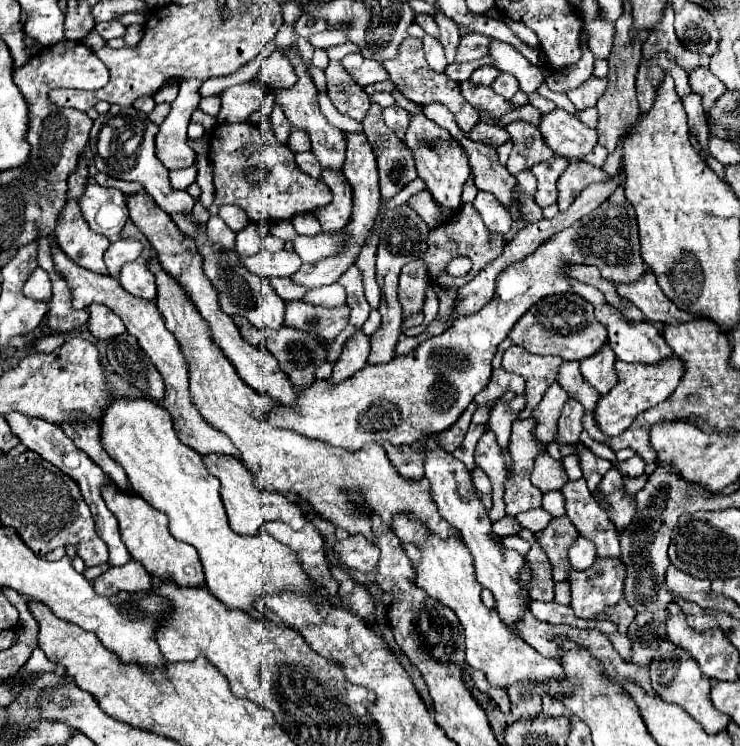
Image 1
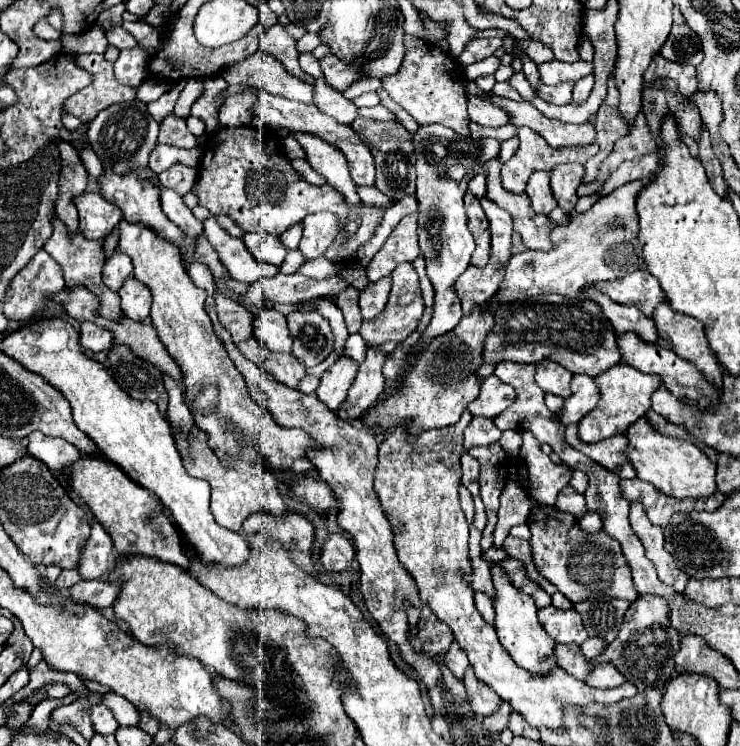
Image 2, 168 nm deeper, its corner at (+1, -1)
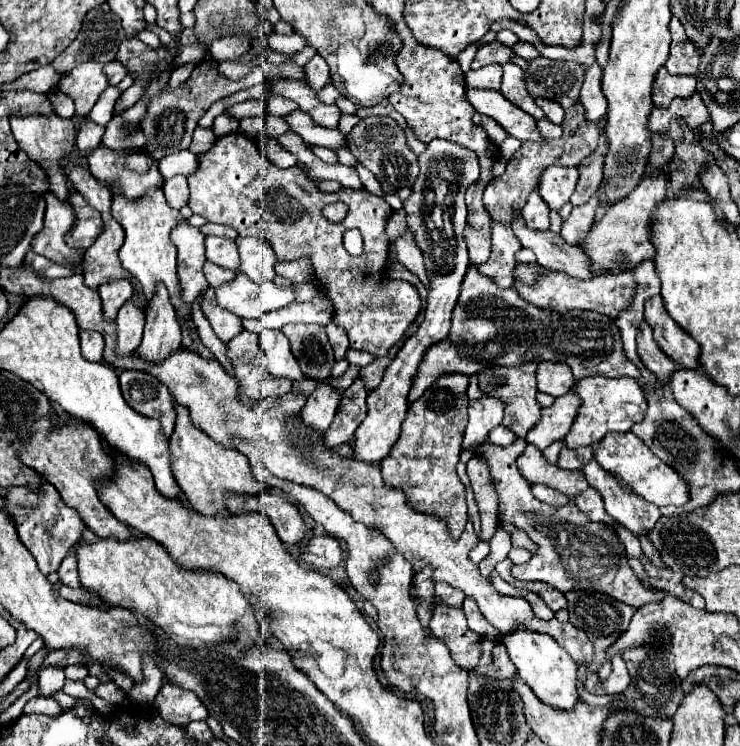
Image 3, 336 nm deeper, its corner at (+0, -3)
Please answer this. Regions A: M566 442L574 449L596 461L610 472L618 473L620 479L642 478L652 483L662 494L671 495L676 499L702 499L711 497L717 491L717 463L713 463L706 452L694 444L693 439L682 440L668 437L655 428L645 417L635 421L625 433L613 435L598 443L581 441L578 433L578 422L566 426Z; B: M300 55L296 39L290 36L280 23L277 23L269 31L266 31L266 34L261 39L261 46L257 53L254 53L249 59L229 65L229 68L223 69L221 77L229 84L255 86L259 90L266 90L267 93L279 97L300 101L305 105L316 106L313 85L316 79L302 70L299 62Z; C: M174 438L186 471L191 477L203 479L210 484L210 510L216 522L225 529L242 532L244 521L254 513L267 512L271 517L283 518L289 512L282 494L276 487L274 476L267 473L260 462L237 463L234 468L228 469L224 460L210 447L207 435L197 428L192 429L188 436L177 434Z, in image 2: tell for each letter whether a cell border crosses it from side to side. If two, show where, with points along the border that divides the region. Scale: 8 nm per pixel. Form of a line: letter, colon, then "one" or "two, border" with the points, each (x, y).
A: two, border (625, 432), (628, 440), (629, 461), (637, 477)
B: two, border (260, 49), (275, 56), (295, 76), (312, 84)
C: one

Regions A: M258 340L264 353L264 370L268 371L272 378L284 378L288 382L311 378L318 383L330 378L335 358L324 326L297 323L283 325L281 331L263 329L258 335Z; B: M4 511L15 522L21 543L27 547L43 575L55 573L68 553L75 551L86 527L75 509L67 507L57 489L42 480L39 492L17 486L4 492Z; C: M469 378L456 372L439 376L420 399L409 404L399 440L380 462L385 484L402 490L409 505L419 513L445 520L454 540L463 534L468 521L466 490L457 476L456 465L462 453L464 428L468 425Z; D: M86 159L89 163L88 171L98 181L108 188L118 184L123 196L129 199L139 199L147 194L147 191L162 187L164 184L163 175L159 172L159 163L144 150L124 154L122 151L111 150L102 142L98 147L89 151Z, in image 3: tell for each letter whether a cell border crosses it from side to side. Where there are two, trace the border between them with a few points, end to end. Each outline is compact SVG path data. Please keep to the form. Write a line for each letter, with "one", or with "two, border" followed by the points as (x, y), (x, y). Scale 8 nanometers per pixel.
A: two, border (281, 331), (289, 343), (290, 351), (297, 361), (298, 367), (306, 377)
B: one
C: one
D: one

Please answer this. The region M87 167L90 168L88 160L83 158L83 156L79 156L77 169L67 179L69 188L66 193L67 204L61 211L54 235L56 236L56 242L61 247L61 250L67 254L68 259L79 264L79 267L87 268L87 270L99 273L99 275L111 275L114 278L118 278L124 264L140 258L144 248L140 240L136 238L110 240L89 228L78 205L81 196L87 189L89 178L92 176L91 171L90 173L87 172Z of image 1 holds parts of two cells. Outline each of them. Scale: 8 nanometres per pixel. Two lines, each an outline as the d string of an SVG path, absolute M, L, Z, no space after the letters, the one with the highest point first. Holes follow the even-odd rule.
M79 156L77 169L75 169L75 171L69 175L69 179L67 179L69 188L66 193L67 204L65 204L65 207L63 207L61 211L54 235L56 236L56 242L61 247L61 250L67 254L68 259L79 264L79 267L87 268L87 270L99 273L99 275L109 275L104 261L104 251L110 246L111 240L107 239L106 236L93 232L93 230L89 228L78 205L81 196L85 192L85 189L87 189L89 178L92 176L91 171L90 173L87 172L87 167L90 168L88 160L83 158L83 156Z
M136 238L111 240L110 246L104 251L104 261L109 275L118 278L124 264L140 258L143 249L142 243Z

